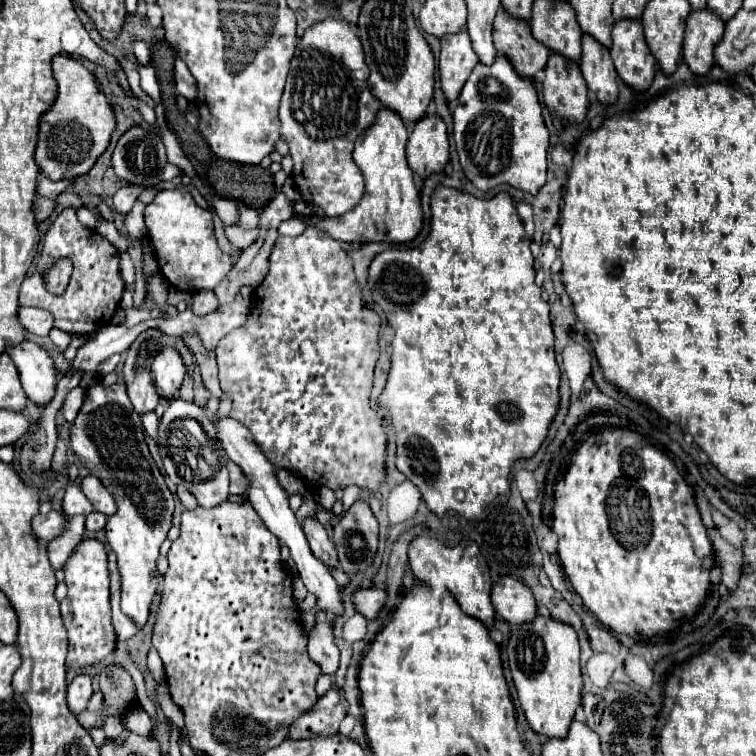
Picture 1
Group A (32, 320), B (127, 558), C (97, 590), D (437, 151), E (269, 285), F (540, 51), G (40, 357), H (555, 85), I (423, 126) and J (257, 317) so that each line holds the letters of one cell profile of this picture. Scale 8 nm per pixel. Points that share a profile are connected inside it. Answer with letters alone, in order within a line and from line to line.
A
B
C
D I
E J
F
G
H

